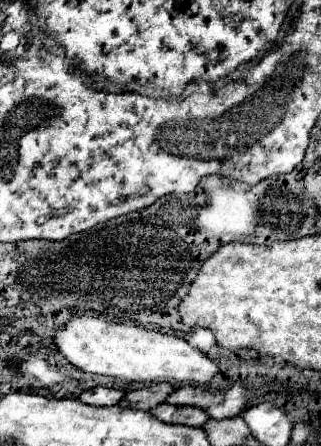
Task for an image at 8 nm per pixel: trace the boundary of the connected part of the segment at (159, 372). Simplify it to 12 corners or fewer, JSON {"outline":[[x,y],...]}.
{"outline":[[99,315],[55,345],[125,383],[209,385],[219,367],[181,337]]}

